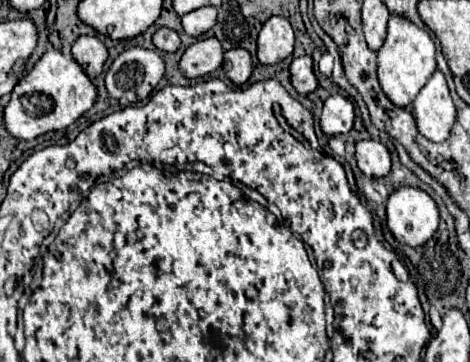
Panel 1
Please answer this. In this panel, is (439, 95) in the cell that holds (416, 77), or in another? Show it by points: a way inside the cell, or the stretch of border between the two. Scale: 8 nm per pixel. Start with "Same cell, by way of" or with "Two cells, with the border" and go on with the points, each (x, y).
Two cells, with the border (410, 108), (418, 93), (420, 93), (420, 89), (426, 85), (428, 79), (432, 77), (437, 69)

